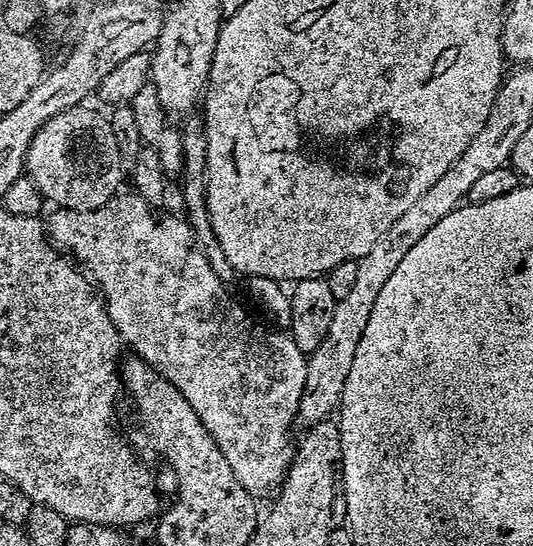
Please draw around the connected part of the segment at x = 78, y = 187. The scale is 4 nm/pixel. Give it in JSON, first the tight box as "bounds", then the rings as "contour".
{"bounds":[25,105,124,210],"contour":[[[89,105],[73,106],[48,120],[32,136],[32,144],[26,153],[25,173],[40,188],[43,199],[47,203],[55,202],[55,207],[64,210],[91,210],[100,208],[100,204],[107,202],[109,198],[119,193],[118,186],[124,181],[124,175],[120,168],[119,147],[116,144],[116,136],[112,136],[109,117],[105,113],[97,114],[89,110]]]}

